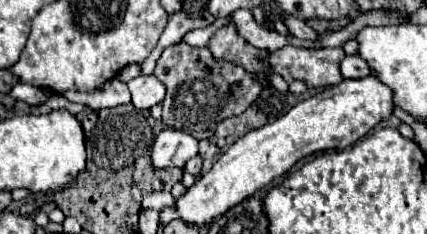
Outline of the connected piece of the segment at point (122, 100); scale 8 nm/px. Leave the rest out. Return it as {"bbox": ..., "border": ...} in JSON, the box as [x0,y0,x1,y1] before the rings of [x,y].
{"bbox":[64,77,130,109],"border":[[[116,77],[102,83],[96,91],[90,93],[64,93],[64,97],[72,103],[80,103],[84,107],[92,107],[92,109],[104,109],[104,107],[118,107],[118,105],[126,105],[130,103],[130,91],[126,87],[126,83],[118,81]]]}

